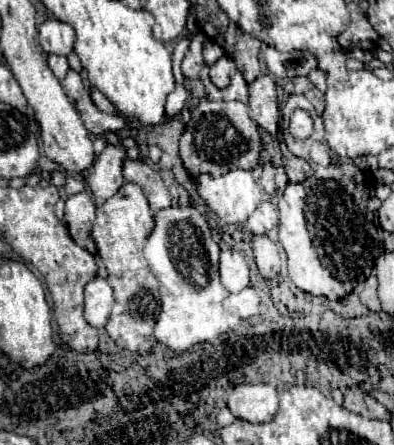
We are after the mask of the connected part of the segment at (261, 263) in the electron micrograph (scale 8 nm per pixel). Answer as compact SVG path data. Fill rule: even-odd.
M267 235L255 237L253 255L255 255L255 263L259 267L259 273L265 279L273 279L275 275L281 273L281 257L279 257L277 245Z

